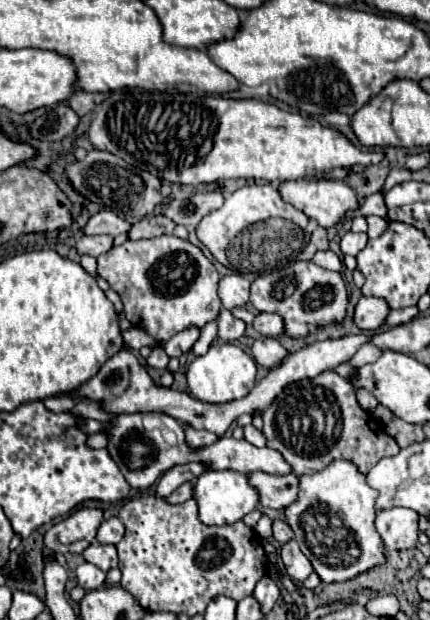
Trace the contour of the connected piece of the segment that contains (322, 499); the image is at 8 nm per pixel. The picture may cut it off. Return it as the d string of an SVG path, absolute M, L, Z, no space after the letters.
M346 459L332 461L326 469L314 475L300 477L300 493L298 493L298 499L286 507L286 521L292 527L294 539L300 545L302 553L310 559L314 571L324 583L348 581L356 577L358 573L364 573L370 567L384 563L384 545L380 535L374 529L376 499L378 499L378 491L372 489L366 481L366 475L358 473L358 467Z

